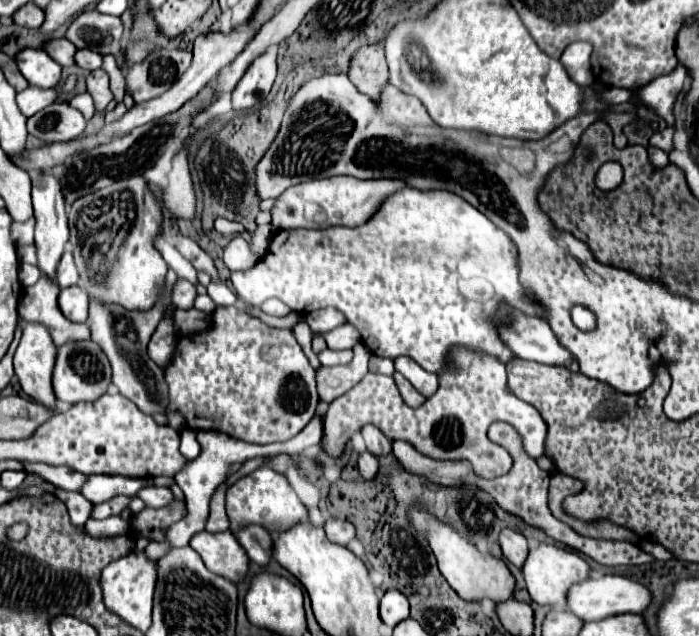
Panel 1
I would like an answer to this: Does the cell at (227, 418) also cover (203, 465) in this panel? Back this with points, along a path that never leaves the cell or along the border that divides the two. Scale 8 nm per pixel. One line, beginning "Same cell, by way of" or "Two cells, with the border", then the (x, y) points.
Two cells, with the border (199, 431), (220, 431), (221, 433), (226, 433), (227, 435), (234, 437), (235, 439), (246, 441), (247, 443), (261, 445), (267, 444)

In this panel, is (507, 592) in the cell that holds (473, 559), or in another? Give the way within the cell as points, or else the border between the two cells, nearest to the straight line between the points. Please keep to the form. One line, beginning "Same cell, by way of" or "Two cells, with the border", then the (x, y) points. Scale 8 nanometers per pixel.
Same cell, by way of (484, 583)

